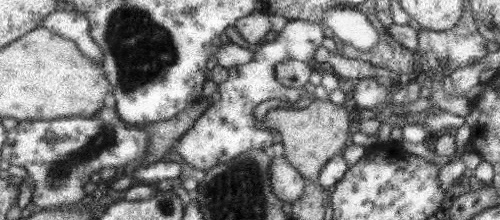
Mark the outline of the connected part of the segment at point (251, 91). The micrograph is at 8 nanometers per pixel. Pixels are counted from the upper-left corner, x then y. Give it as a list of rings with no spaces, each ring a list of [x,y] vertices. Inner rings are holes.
[[[288,20],[273,41],[266,42],[253,52],[253,60],[244,65],[228,69],[225,82],[219,84],[221,98],[218,102],[210,103],[186,134],[175,143],[171,152],[178,154],[192,170],[205,172],[216,164],[223,164],[241,153],[252,149],[269,151],[272,145],[273,131],[260,126],[253,112],[261,102],[281,100],[294,103],[303,96],[310,96],[303,89],[286,88],[275,79],[274,66],[283,59],[297,59],[312,63],[315,49],[323,40],[321,24],[313,21]]]

